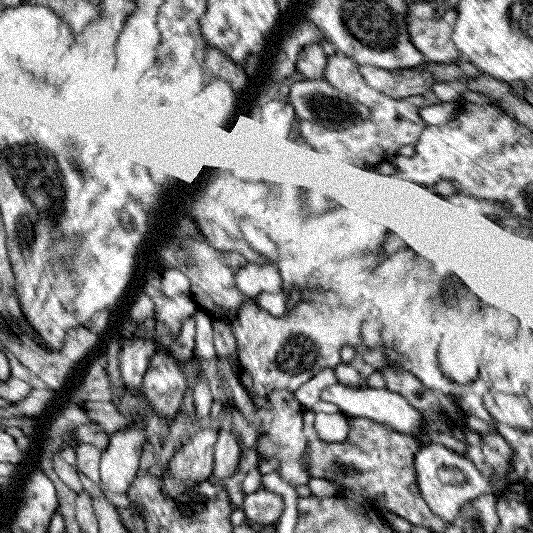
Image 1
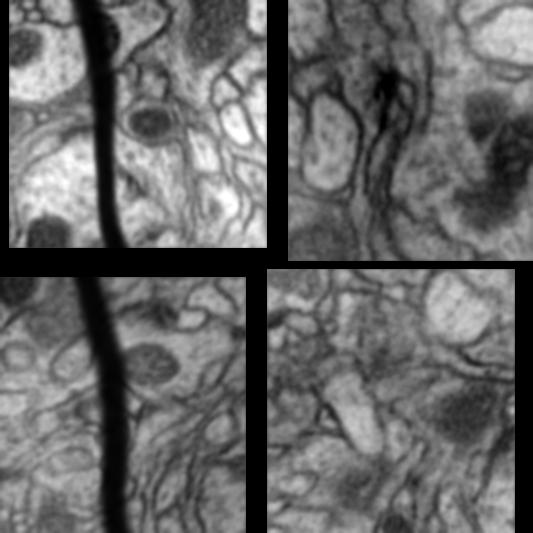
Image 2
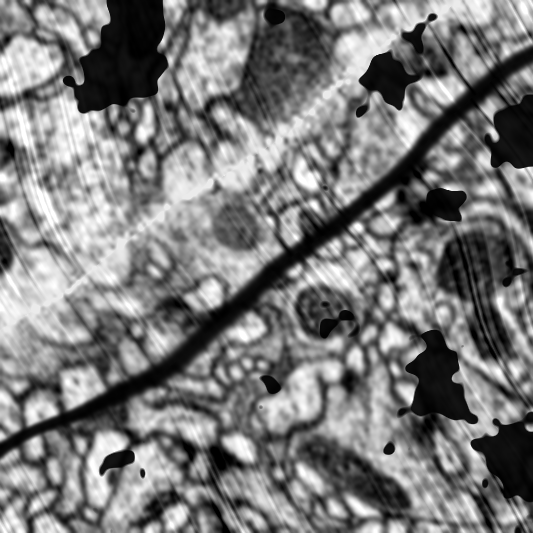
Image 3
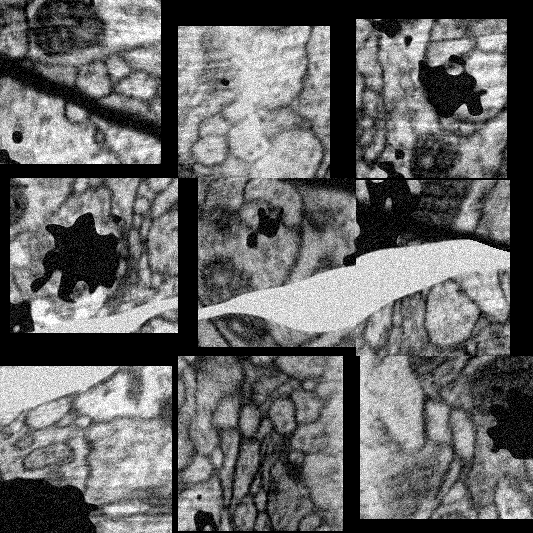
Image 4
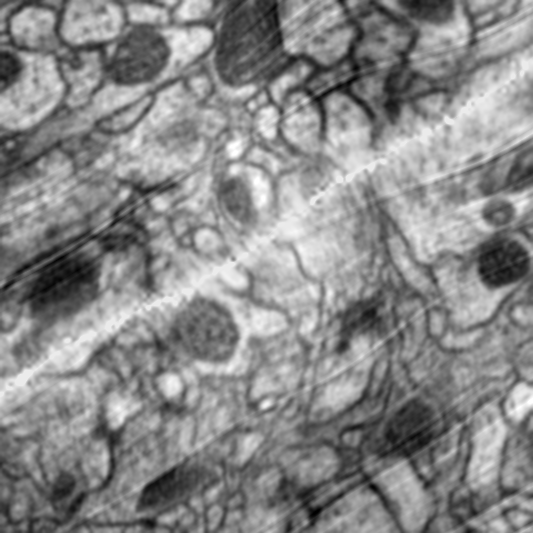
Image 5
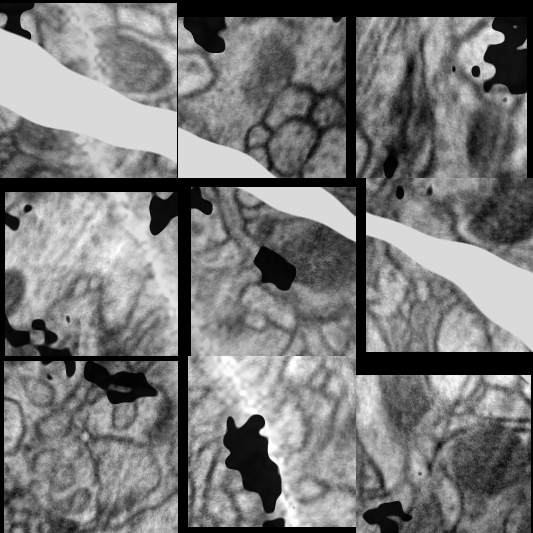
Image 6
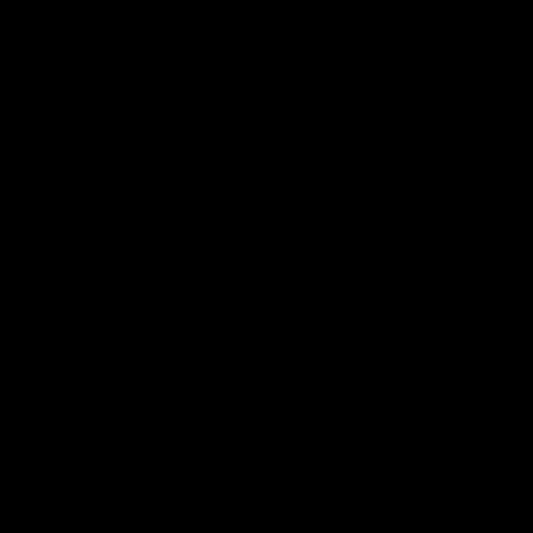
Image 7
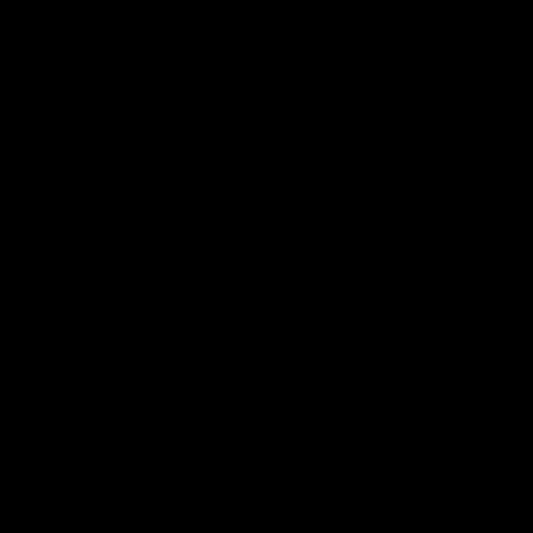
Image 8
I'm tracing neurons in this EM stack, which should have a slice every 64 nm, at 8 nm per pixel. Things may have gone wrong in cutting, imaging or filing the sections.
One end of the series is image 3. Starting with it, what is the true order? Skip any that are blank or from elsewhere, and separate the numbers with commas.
3, 5, 1, 2, 4, 6

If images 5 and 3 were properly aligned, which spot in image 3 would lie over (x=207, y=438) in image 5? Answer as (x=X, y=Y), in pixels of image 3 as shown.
(x=316, y=412)

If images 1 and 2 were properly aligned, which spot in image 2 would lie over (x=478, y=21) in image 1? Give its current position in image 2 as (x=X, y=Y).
(x=71, y=48)

